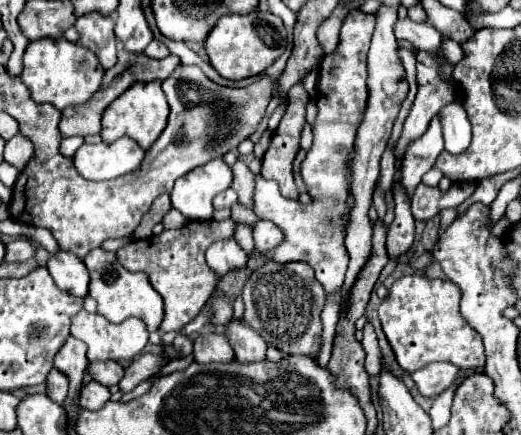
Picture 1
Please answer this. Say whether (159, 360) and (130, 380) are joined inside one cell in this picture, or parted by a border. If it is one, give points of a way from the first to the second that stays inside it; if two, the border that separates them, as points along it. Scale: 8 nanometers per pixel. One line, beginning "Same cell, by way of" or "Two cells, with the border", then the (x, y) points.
Same cell, by way of (141, 366)

